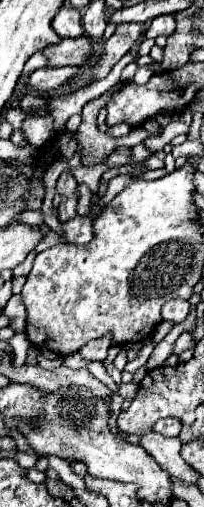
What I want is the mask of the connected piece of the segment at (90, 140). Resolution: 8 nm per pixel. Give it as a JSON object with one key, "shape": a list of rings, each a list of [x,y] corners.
{"shape":[[[109,90],[103,96],[87,102],[85,108],[83,108],[83,112],[81,112],[83,122],[81,122],[79,130],[75,132],[75,138],[83,146],[83,152],[81,152],[81,164],[83,166],[95,166],[95,164],[103,162],[117,146],[129,146],[129,148],[133,148],[133,146],[141,144],[145,138],[149,138],[149,136],[161,136],[161,130],[157,130],[155,134],[151,134],[151,132],[147,132],[143,128],[133,128],[133,134],[127,134],[123,138],[113,138],[113,136],[101,134],[97,130],[97,114],[107,104],[107,100],[109,100],[111,94],[113,92]]]}

